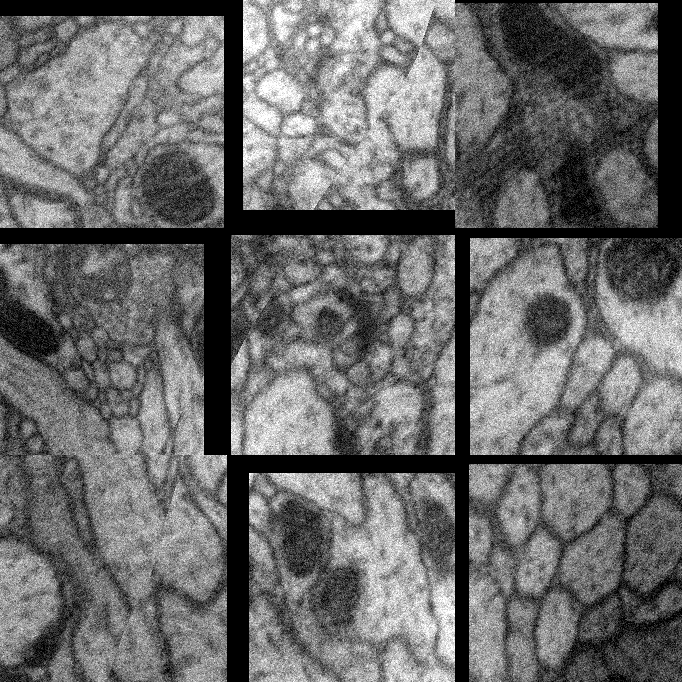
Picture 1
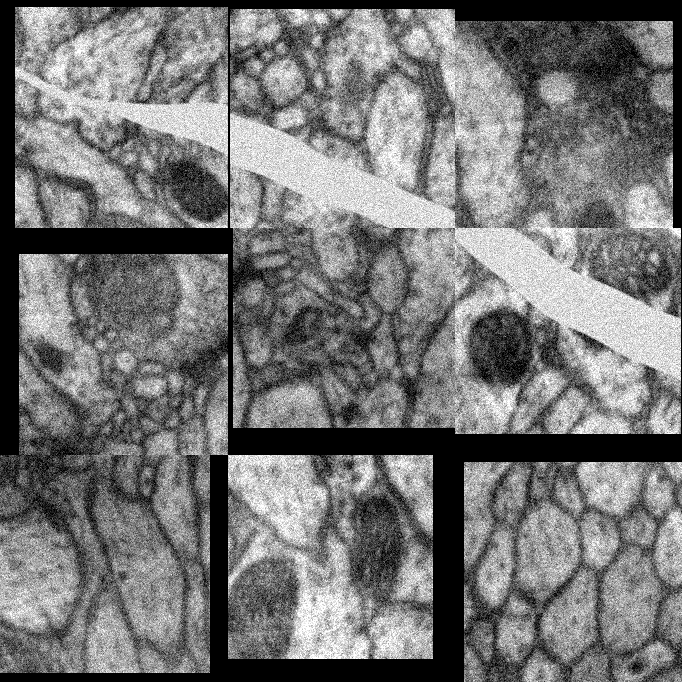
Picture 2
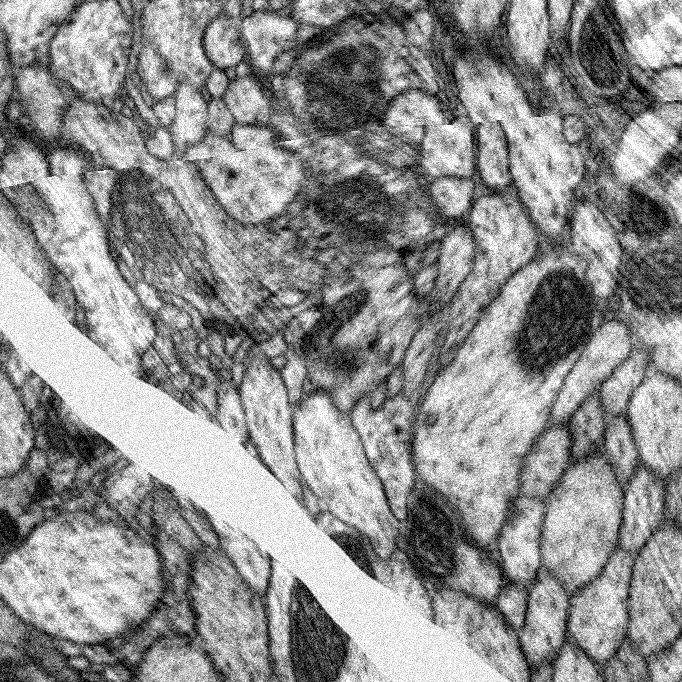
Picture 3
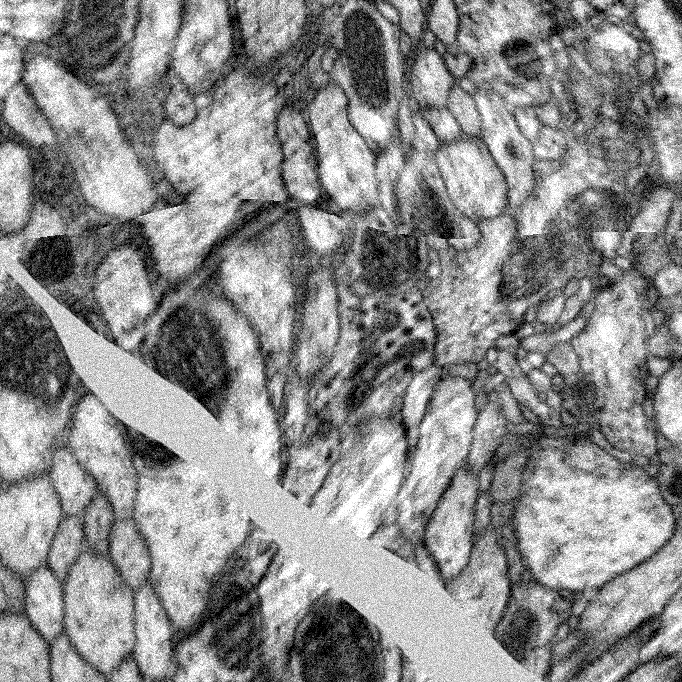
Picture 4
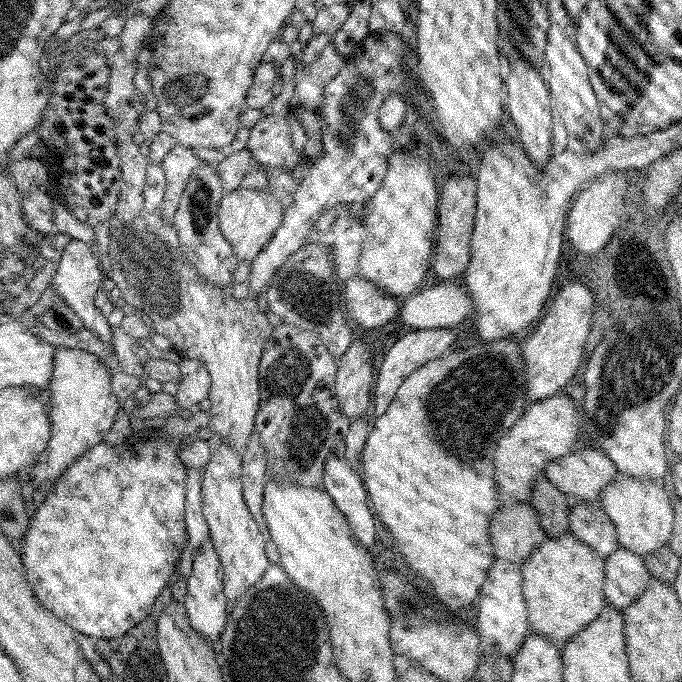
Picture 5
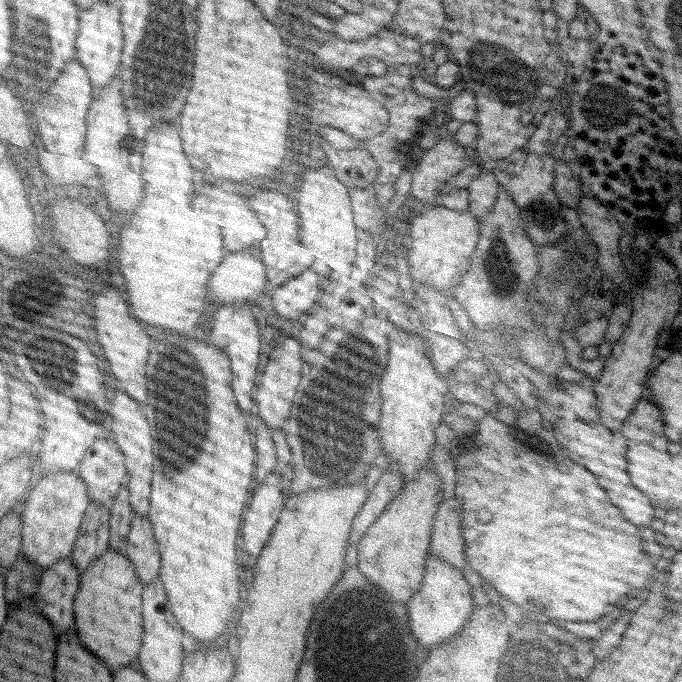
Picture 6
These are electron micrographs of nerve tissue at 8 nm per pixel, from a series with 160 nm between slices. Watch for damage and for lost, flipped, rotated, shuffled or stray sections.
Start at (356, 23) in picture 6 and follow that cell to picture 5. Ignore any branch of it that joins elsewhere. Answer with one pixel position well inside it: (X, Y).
(386, 13)

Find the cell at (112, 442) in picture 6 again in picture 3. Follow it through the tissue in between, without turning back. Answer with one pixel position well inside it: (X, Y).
(616, 389)

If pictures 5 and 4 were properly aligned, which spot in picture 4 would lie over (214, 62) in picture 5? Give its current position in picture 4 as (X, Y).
(490, 14)

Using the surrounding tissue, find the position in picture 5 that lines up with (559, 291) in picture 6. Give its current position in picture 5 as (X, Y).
(157, 281)

